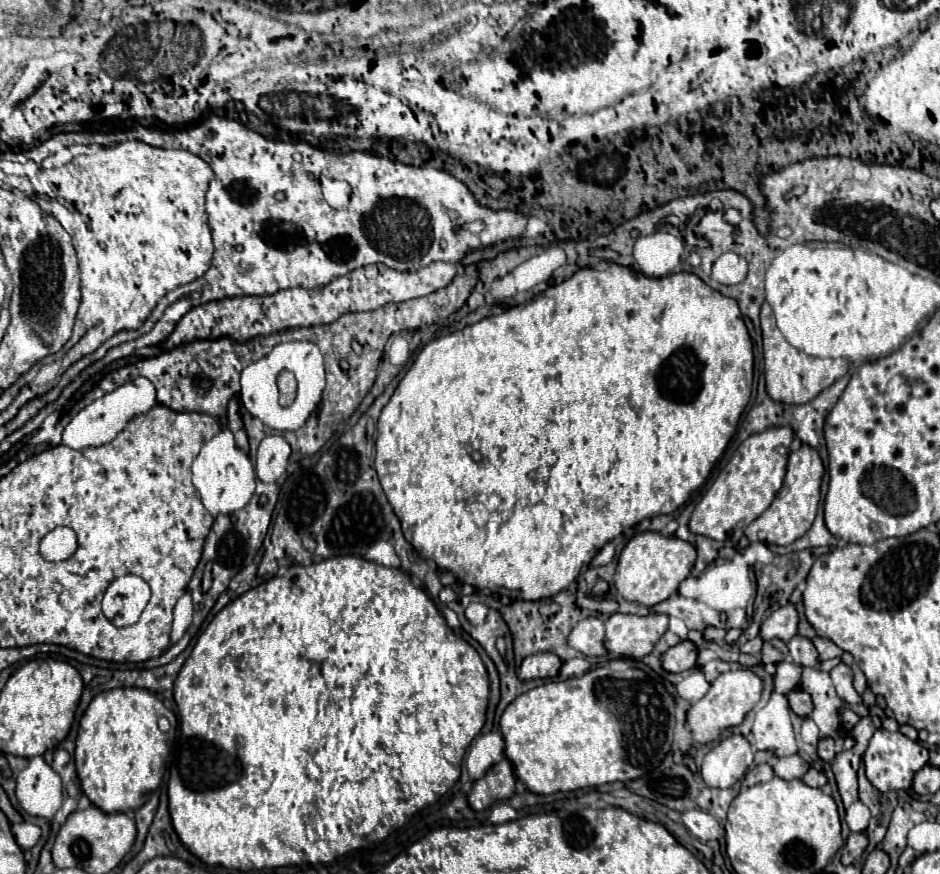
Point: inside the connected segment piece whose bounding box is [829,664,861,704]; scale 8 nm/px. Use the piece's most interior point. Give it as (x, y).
(841, 675)

